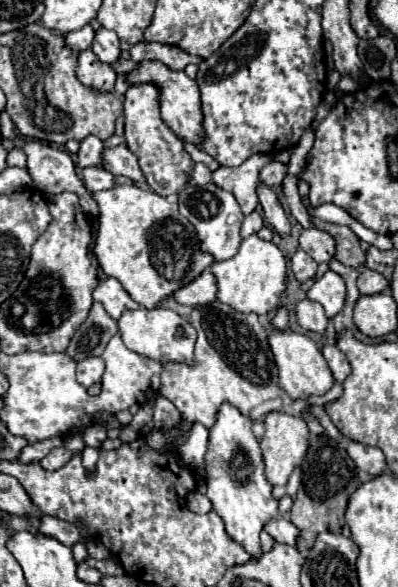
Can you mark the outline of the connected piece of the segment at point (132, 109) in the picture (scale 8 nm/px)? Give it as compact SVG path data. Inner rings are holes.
M154 84L130 86L124 96L124 118L126 146L138 156L140 170L146 176L146 184L150 186L150 190L160 196L178 194L190 182L190 170L194 168L194 160L184 150L182 140L160 120L158 88Z

